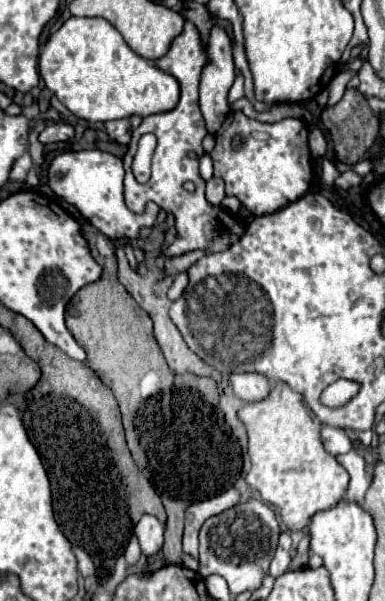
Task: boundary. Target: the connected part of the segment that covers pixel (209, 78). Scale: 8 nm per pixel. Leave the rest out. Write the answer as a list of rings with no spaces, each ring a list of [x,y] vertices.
[[[218,25],[212,27],[208,43],[208,63],[200,81],[200,109],[206,119],[208,133],[216,133],[228,115],[228,91],[236,79],[232,61],[232,43],[226,31]]]

